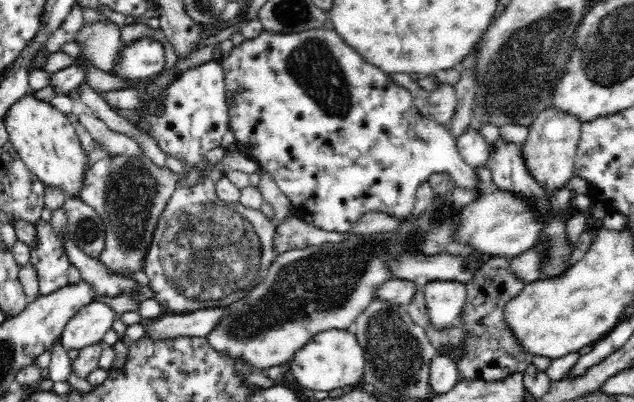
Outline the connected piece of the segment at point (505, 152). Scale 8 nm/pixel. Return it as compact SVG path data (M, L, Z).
M499 138L491 148L487 166L491 169L497 189L527 196L537 206L537 210L548 210L546 189L535 180L525 165L521 145Z

